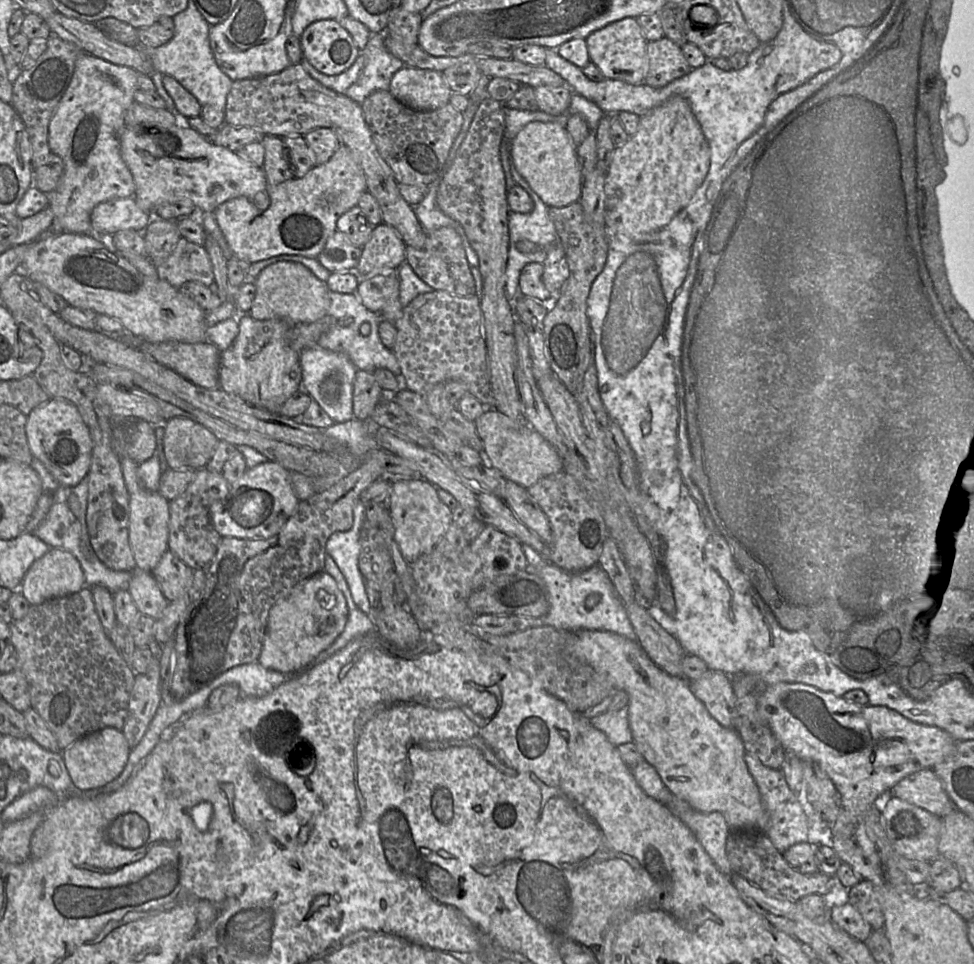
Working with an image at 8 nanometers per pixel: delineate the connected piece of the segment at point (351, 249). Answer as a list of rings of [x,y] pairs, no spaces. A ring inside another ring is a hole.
[[[336,231],[327,240],[317,260],[330,272],[353,271],[361,255],[362,247],[355,246],[344,233]]]

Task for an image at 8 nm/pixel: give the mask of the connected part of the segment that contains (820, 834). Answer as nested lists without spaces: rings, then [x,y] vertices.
[[[750,753],[745,754],[745,762],[759,788],[766,813],[766,825],[762,832],[778,851],[783,854],[788,848],[800,842],[831,847],[831,825],[823,820],[802,793],[797,794],[790,789],[781,769],[771,769],[763,765]]]

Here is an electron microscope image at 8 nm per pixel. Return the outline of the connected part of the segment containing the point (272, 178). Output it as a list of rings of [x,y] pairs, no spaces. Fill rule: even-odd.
[[[267,135],[261,143],[265,148],[262,170],[267,185],[274,186],[293,179],[290,164],[284,156],[283,139],[279,136]]]

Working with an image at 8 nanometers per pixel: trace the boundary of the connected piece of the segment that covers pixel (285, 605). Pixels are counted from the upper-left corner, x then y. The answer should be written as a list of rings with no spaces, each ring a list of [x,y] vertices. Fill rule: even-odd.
[[[320,571],[299,582],[271,607],[257,661],[266,669],[282,673],[301,672],[341,634],[347,619],[348,608],[343,592],[331,575]]]

